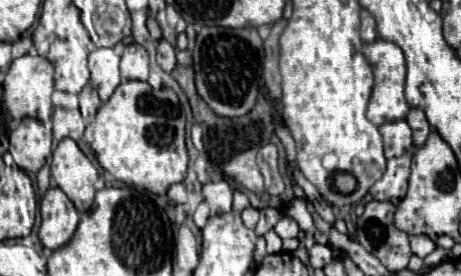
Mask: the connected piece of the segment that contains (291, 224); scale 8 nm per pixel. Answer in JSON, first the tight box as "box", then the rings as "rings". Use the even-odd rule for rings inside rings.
{"box":[275,217,299,239],"rings":[[[281,217],[281,221],[275,225],[275,231],[281,239],[287,239],[287,237],[297,237],[299,233],[299,225],[295,219],[291,217]]]}

